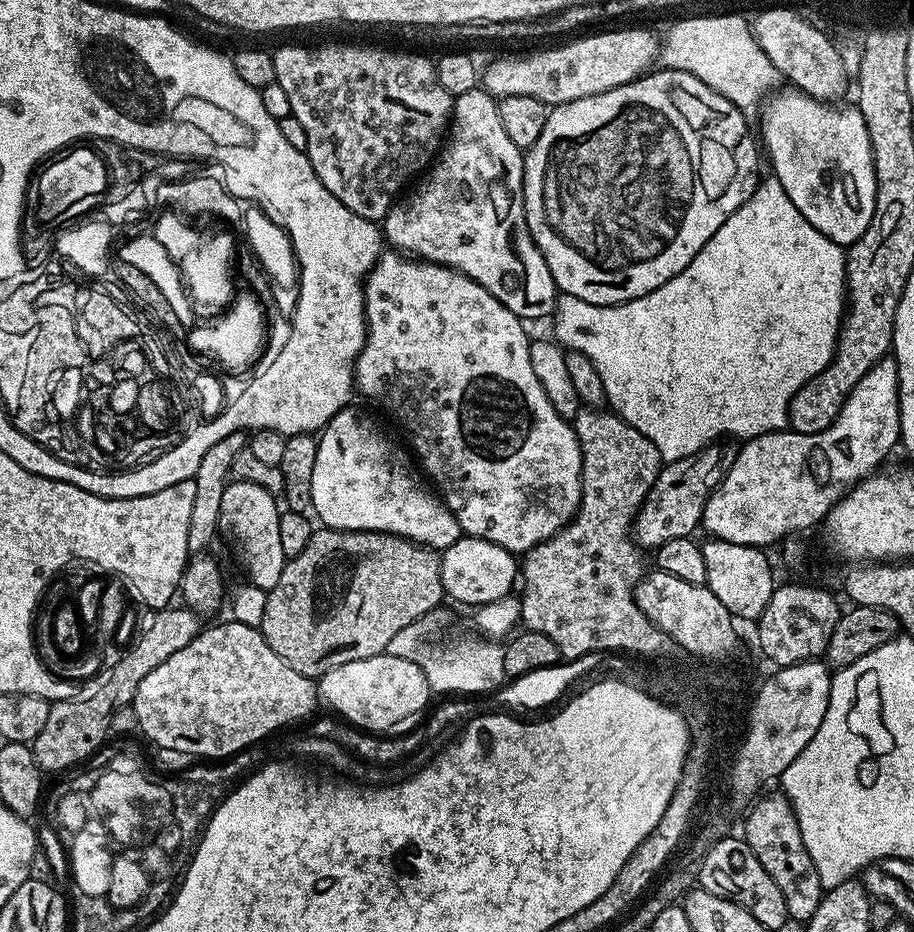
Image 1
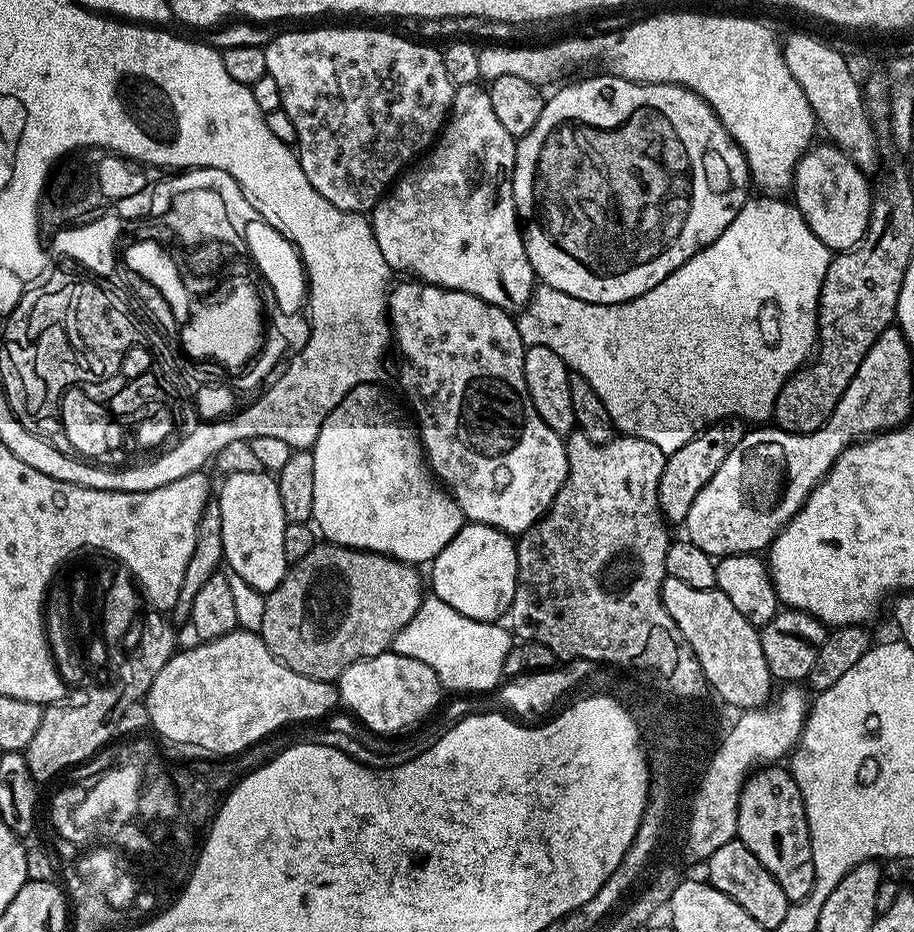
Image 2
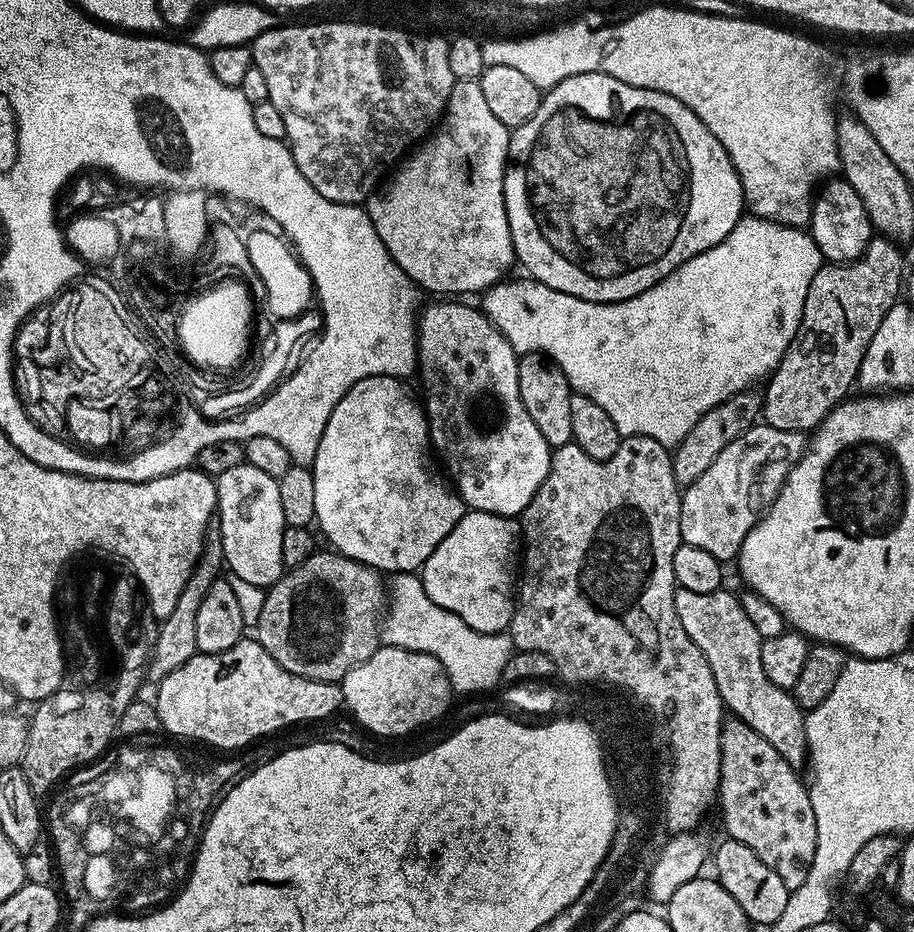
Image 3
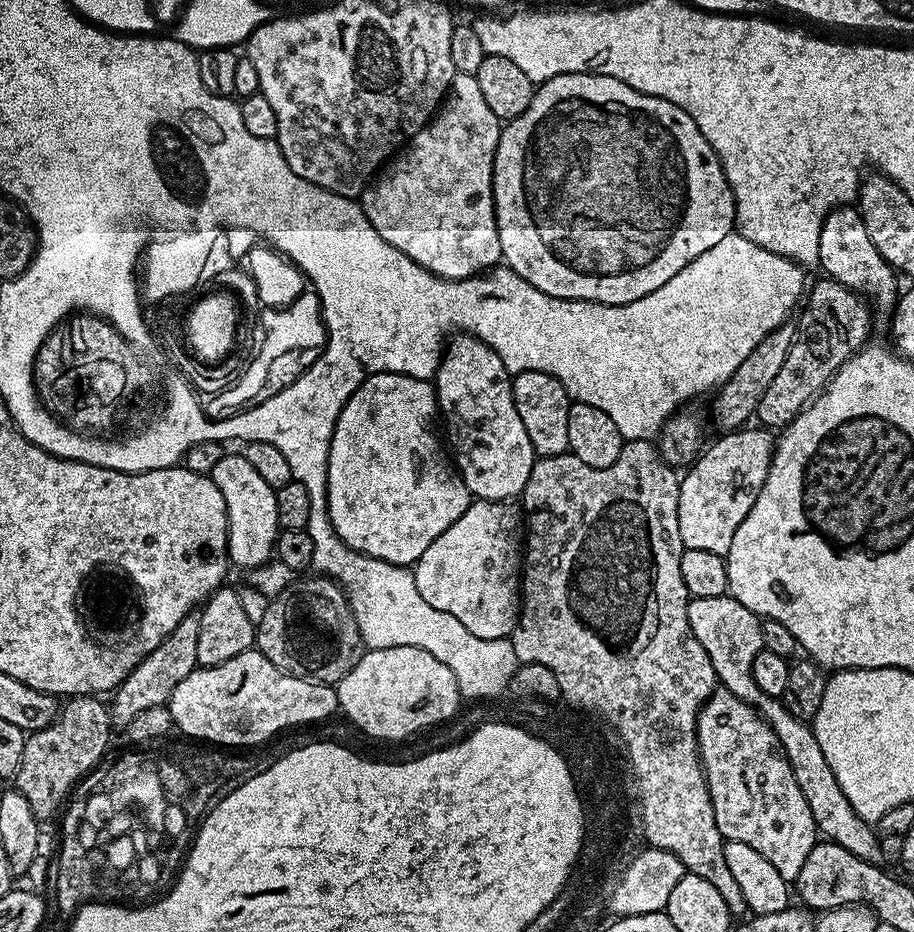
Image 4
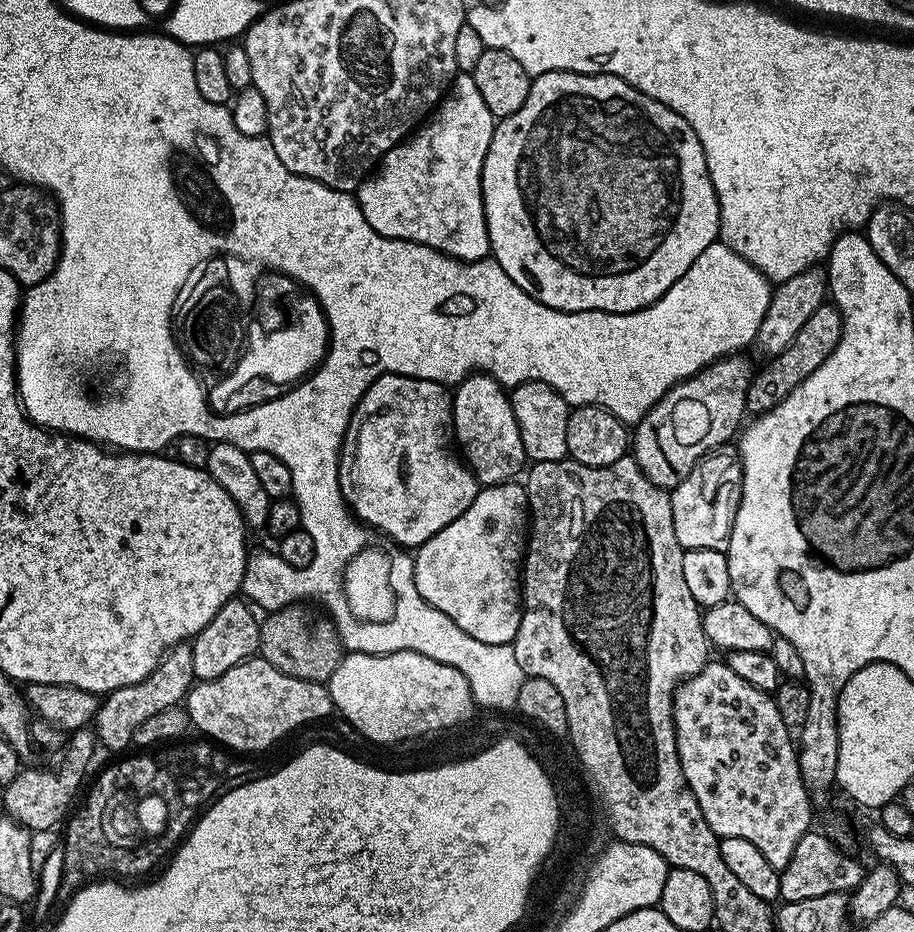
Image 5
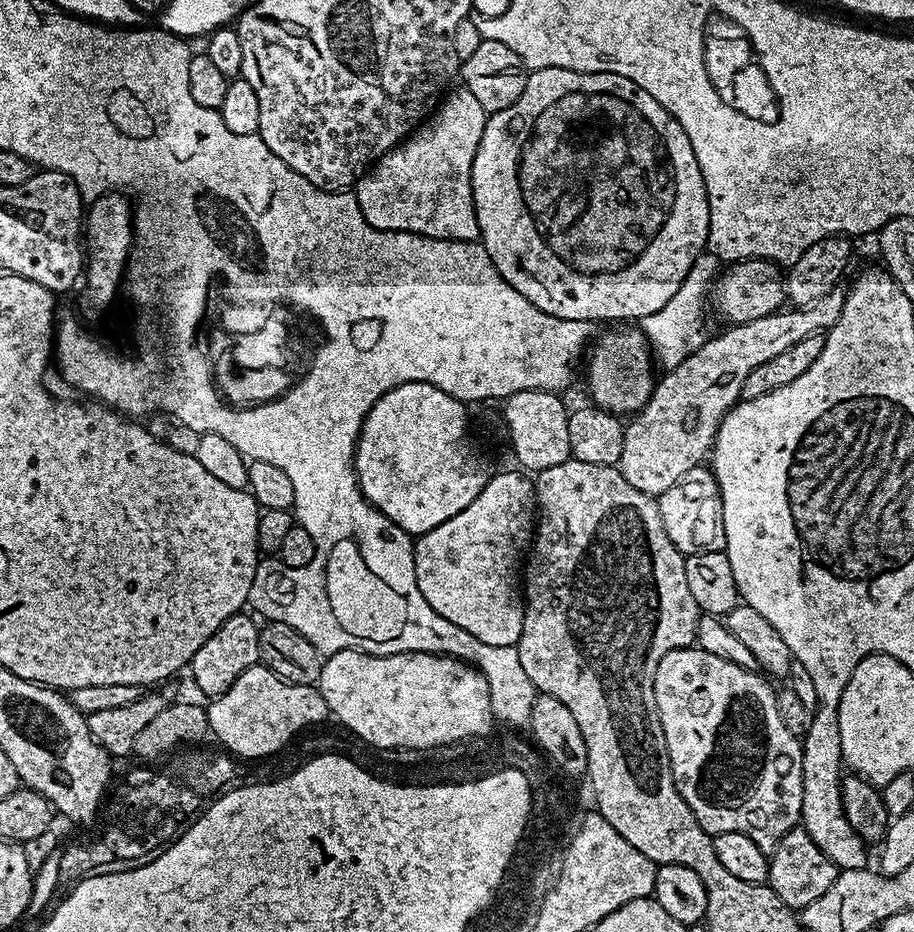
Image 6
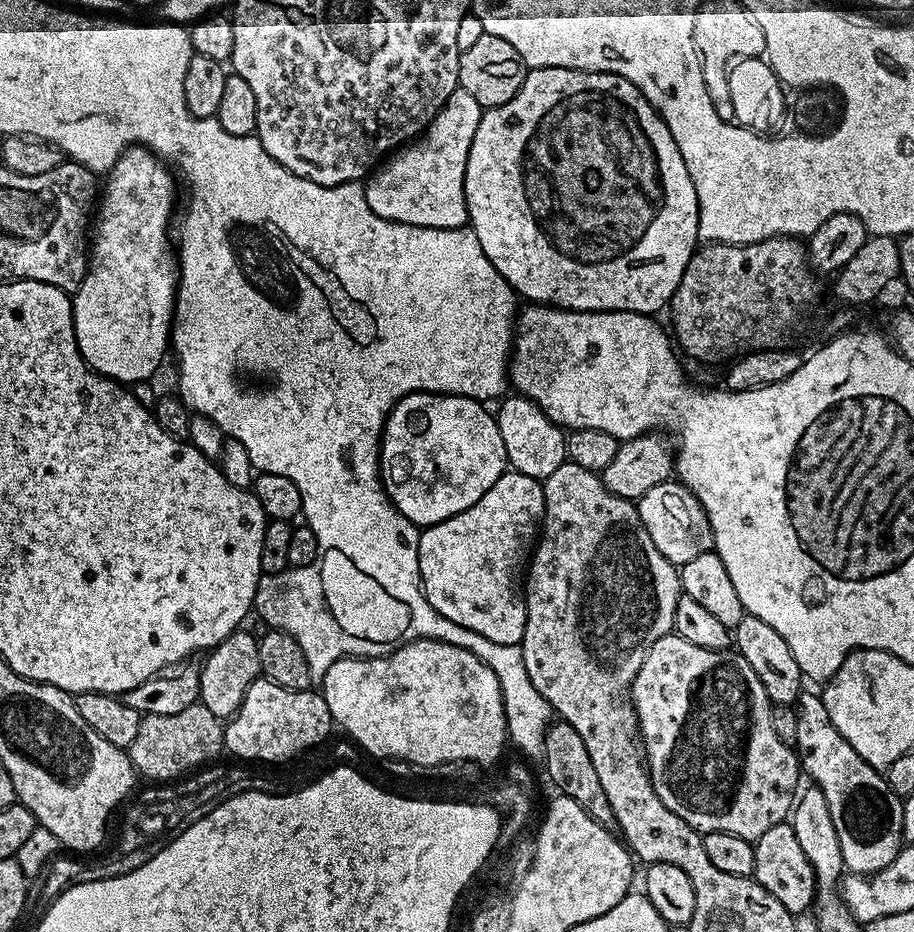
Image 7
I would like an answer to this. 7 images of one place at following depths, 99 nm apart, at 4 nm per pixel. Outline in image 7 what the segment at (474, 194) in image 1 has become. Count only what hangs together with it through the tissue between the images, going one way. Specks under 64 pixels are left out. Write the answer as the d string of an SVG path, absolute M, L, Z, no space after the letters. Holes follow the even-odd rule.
M456 88L427 128L415 140L391 153L367 177L364 193L370 210L378 218L410 226L465 227L468 224L464 193L466 158L470 158L470 142L474 142L481 115L480 103L464 88Z

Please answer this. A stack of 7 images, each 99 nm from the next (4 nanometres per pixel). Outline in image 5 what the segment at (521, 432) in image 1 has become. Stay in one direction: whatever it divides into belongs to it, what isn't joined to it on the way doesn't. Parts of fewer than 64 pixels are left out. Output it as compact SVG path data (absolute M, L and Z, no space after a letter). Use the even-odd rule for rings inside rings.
M473 374L471 376L464 377L464 381L455 385L454 391L452 392L452 426L454 429L455 443L457 445L464 444L464 452L462 451L463 459L466 461L468 467L472 469L472 475L476 477L477 481L479 481L481 485L487 486L489 484L502 484L511 481L513 477L515 477L512 475L514 475L520 467L522 467L521 469L525 467L526 457L524 454L524 447L522 446L522 434L518 434L518 422L514 418L512 401L504 385L498 383L497 380L492 379L492 377L483 374Z

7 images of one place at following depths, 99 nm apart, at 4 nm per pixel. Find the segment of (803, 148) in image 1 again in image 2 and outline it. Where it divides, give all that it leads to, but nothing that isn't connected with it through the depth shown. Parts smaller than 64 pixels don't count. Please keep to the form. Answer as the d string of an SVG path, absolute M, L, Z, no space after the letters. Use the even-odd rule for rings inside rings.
M832 142L823 143L809 147L796 163L791 191L796 192L796 209L804 215L812 233L833 253L847 252L864 237L872 213L874 192L868 189L869 177L843 148Z

